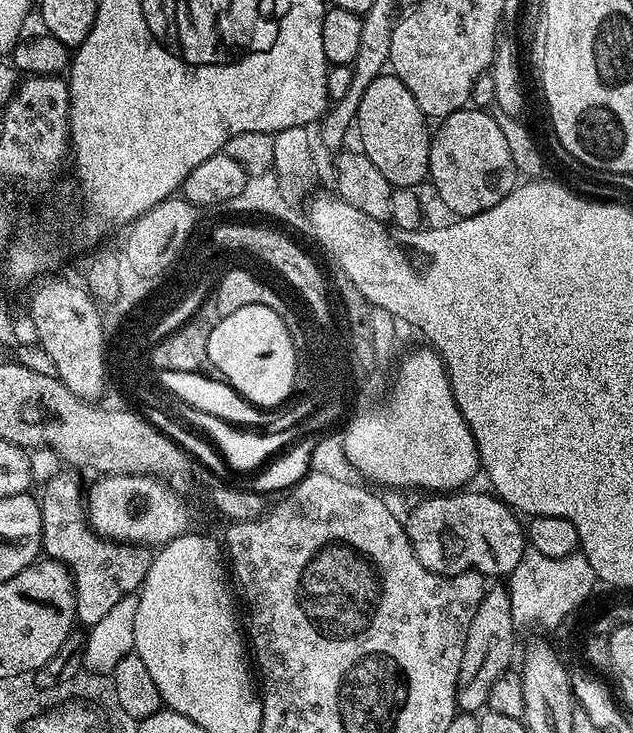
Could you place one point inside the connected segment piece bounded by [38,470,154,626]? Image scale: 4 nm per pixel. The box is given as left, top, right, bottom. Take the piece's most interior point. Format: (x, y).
(103, 572)

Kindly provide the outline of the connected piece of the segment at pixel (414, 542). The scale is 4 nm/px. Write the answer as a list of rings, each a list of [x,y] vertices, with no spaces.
[[[457,490],[455,492],[449,492],[447,494],[432,494],[424,500],[412,513],[409,514],[408,520],[403,521],[406,534],[410,538],[410,546],[414,550],[414,554],[418,558],[418,562],[422,562],[422,566],[426,566],[426,570],[431,572],[437,572],[439,576],[457,576],[463,572],[481,572],[486,578],[492,578],[492,576],[502,576],[502,578],[508,578],[511,572],[514,570],[518,562],[521,561],[524,549],[526,547],[526,528],[522,523],[520,525],[521,517],[517,515],[513,509],[509,508],[499,496],[495,494],[489,494],[484,492],[468,492],[472,490]]]

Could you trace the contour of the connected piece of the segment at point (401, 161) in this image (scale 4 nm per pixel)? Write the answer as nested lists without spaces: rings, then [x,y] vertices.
[[[385,74],[376,76],[362,88],[361,105],[358,106],[355,127],[360,127],[359,147],[368,155],[370,162],[382,170],[382,174],[393,188],[416,188],[429,179],[428,159],[430,158],[429,121],[424,111],[414,102],[414,94],[398,77]]]

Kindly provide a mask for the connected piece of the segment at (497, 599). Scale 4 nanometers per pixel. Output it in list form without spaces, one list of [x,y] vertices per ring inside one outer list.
[[[505,587],[487,589],[474,619],[467,631],[466,646],[462,654],[462,667],[458,674],[456,705],[463,712],[477,713],[488,703],[490,686],[511,667],[514,656],[514,640],[518,632],[514,623],[511,599]]]

